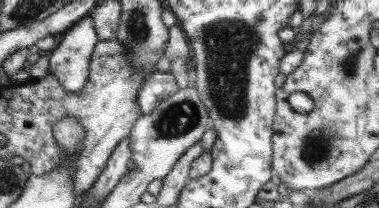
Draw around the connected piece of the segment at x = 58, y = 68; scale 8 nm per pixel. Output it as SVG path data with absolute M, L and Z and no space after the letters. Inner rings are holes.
M85 18L73 25L65 34L60 36L58 46L53 50L50 59L49 74L57 76L61 86L67 92L79 92L88 83L90 74L92 55L96 45L100 43L99 34L96 33L96 26L93 25L91 18Z

